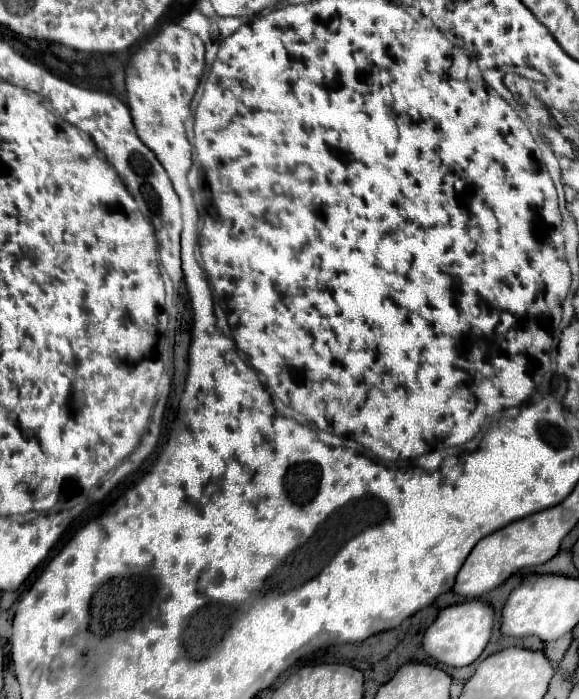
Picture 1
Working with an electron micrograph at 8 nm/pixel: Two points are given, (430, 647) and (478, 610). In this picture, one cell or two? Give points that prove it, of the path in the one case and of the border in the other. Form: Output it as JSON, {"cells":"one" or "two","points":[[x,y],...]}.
{"cells":"one","points":[[457,627]]}

